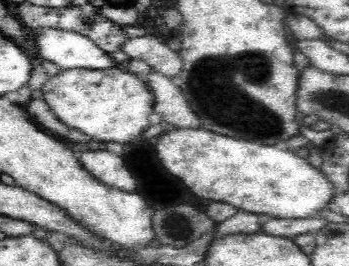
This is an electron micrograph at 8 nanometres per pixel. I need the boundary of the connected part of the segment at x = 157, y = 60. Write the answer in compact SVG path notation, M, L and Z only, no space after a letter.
M150 35L128 38L127 42L121 46L121 50L130 58L147 62L152 70L157 70L169 78L175 78L183 68L180 53L169 49L165 42L160 42L159 39Z

